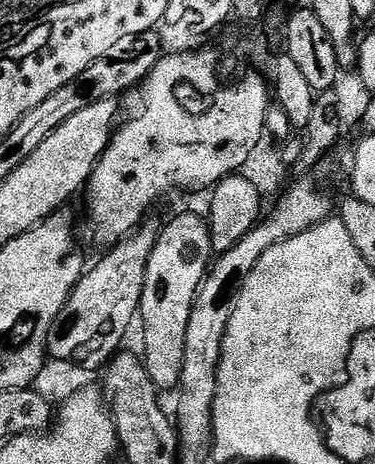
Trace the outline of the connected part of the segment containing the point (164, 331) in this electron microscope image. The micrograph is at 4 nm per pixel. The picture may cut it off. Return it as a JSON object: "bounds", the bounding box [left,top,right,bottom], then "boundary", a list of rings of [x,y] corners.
{"bounds":[137,212,212,391],"boundary":[[[181,212],[172,222],[162,223],[157,244],[153,244],[153,252],[149,252],[137,315],[138,321],[143,321],[143,367],[151,378],[151,385],[160,391],[174,391],[179,385],[189,312],[212,258],[211,227],[204,219]]]}

